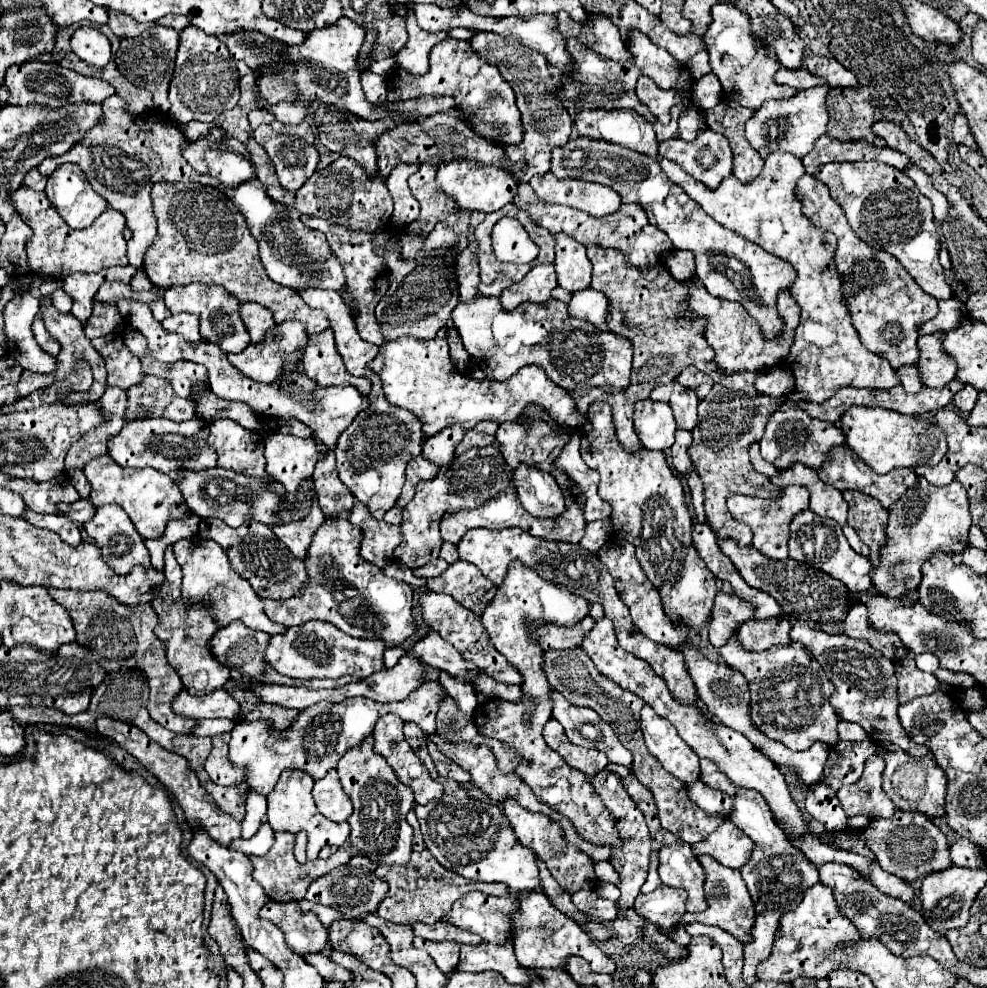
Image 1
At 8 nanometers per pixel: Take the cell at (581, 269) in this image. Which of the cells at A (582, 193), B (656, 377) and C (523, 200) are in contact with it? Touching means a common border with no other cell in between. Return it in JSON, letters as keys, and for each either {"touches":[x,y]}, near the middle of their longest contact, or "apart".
{"A":"apart","B":{"touches":[591,265]},"C":{"touches":[572,237]}}

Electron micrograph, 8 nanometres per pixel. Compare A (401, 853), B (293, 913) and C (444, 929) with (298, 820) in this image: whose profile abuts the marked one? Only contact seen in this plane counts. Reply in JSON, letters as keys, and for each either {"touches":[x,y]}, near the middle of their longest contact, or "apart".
{"A":{"touches":[350,827]},"B":"apart","C":"apart"}

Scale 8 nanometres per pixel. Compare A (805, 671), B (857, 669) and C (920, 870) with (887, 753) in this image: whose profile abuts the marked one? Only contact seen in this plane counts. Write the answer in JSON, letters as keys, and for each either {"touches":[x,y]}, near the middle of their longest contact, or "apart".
{"A":"apart","B":{"touches":[902,748]},"C":{"touches":[914,810]}}

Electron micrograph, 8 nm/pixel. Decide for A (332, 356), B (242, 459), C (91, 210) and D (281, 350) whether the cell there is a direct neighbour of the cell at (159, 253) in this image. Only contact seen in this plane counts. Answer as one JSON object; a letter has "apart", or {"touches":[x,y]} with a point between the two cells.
{"A":{"touches":[319,332]},"B":"apart","C":"apart","D":{"touches":[298,321]}}

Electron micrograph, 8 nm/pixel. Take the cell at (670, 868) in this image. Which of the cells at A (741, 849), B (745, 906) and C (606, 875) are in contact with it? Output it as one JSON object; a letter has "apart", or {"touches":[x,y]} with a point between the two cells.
{"A":{"touches":[692,850]},"B":{"touches":[703,888]},"C":"apart"}

